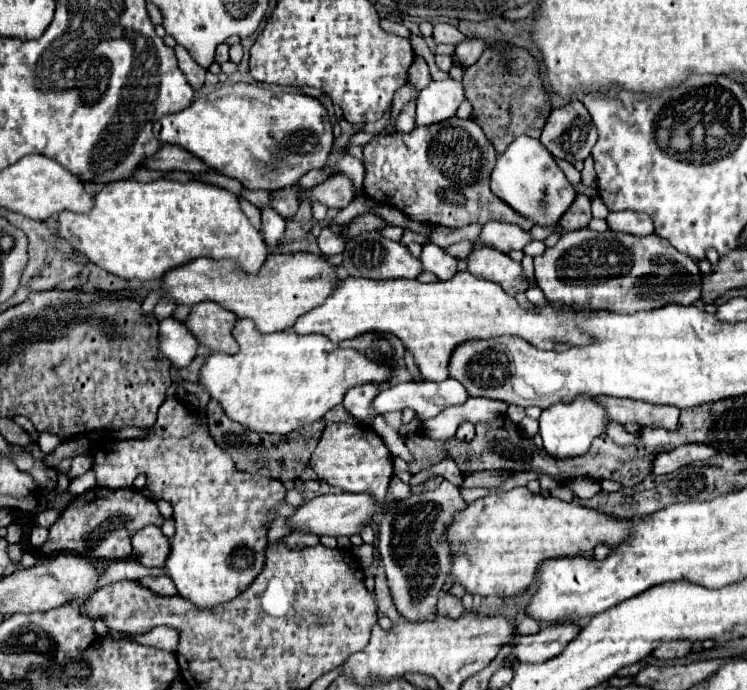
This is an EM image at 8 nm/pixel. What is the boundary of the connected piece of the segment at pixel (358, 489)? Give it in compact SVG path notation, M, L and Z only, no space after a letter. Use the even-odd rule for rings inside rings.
M353 423L327 425L311 455L311 467L321 481L351 493L371 493L379 501L385 501L387 487L393 475L393 463L387 461L389 449L373 431L373 427L361 427Z

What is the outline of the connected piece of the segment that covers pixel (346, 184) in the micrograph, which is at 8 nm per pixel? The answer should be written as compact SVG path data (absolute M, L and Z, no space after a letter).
M343 173L331 175L321 185L317 185L317 187L313 187L309 191L305 191L305 189L297 189L297 191L299 191L301 201L309 201L309 203L321 201L327 207L335 207L335 209L343 209L355 199L353 183Z

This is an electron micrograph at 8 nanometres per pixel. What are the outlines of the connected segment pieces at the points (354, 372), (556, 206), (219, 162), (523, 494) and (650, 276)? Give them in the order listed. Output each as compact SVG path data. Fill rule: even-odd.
M239 319L233 329L235 341L241 345L239 353L213 353L205 365L201 367L199 383L209 391L211 397L221 401L225 413L245 427L253 431L265 433L291 433L293 429L305 427L317 419L321 419L329 409L343 403L345 393L363 383L383 383L393 377L393 369L389 365L377 365L375 361L367 359L363 353L355 349L341 349L333 345L327 337L321 335L299 335L293 329L275 331L275 333L261 333L255 329L253 321Z
M527 135L517 137L509 149L499 155L497 165L491 173L491 191L517 213L535 221L537 225L557 225L561 215L575 199L571 183L557 167L551 153L537 139L531 139Z
M225 85L187 109L165 115L153 125L161 143L173 143L221 175L241 181L247 189L279 191L297 183L311 169L323 169L333 149L333 125L323 103L303 93L273 93L259 85Z
M515 487L511 491L499 491L487 495L485 499L473 501L465 511L457 513L453 525L449 525L449 535L453 543L453 565L451 579L467 587L471 595L497 595L497 597L515 597L523 595L529 587L535 585L535 573L545 559L555 557L577 557L591 553L599 543L605 543L609 549L621 545L629 537L631 521L617 519L613 515L601 513L579 505L579 501L565 503L561 499L543 497L531 493L527 487Z
M585 227L563 233L555 247L535 257L535 281L547 301L613 313L651 311L669 303L693 305L701 295L701 271L693 257L677 253L655 233L633 237L611 229L597 233Z

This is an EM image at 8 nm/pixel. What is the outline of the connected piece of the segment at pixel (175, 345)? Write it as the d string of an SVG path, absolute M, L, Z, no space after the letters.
M167 317L161 321L159 327L159 347L163 355L171 361L171 365L183 369L197 355L199 341L191 333L187 333L185 323L175 317Z

